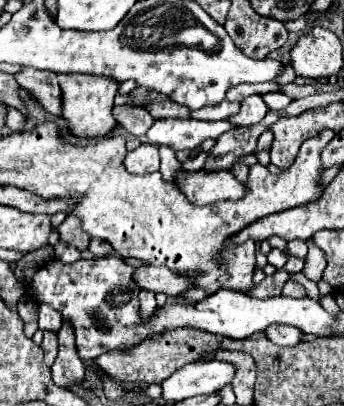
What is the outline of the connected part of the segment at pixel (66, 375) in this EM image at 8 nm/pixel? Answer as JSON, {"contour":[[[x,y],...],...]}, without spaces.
{"contour":[[[62,321],[58,339],[60,339],[60,351],[52,365],[52,381],[58,387],[70,387],[72,383],[82,383],[84,365],[76,353],[76,337],[72,335],[72,325],[68,321]]]}

